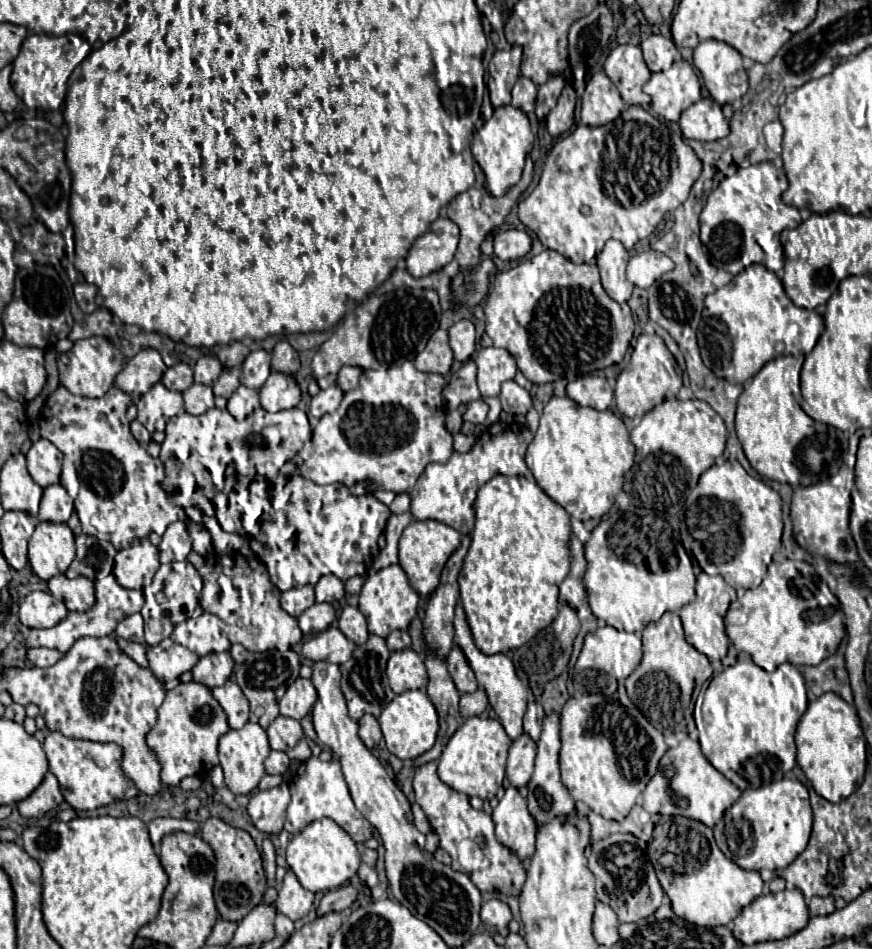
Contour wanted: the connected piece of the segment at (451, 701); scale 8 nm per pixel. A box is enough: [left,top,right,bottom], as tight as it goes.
[413,653,463,767]

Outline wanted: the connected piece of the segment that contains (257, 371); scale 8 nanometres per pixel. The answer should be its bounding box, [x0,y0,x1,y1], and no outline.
[241,349,271,389]

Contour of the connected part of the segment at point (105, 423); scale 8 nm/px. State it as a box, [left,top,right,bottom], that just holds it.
[39,385,187,549]

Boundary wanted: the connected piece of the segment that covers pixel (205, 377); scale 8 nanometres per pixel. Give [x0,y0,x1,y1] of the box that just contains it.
[195,355,221,385]

